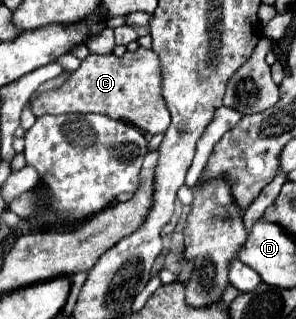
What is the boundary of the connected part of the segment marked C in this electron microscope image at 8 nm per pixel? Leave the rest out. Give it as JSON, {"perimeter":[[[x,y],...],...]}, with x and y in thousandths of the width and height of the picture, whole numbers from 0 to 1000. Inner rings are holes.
{"perimeter":[[[470,147],[449,166],[429,160],[416,179],[395,179],[382,166],[375,172],[321,172],[321,166],[307,166],[301,179],[287,179],[274,191],[267,216],[233,229],[226,254],[206,273],[132,292],[125,304],[111,304],[98,317],[98,329],[105,329],[105,348],[111,348],[118,367],[139,367],[152,354],[172,354],[172,361],[199,361],[199,354],[341,354],[341,361],[361,361],[375,373],[436,379],[497,423],[557,417],[557,404],[571,398],[571,348],[564,348],[557,317],[544,304],[537,191],[530,191],[530,172],[510,154],[483,154],[483,147]]]}

